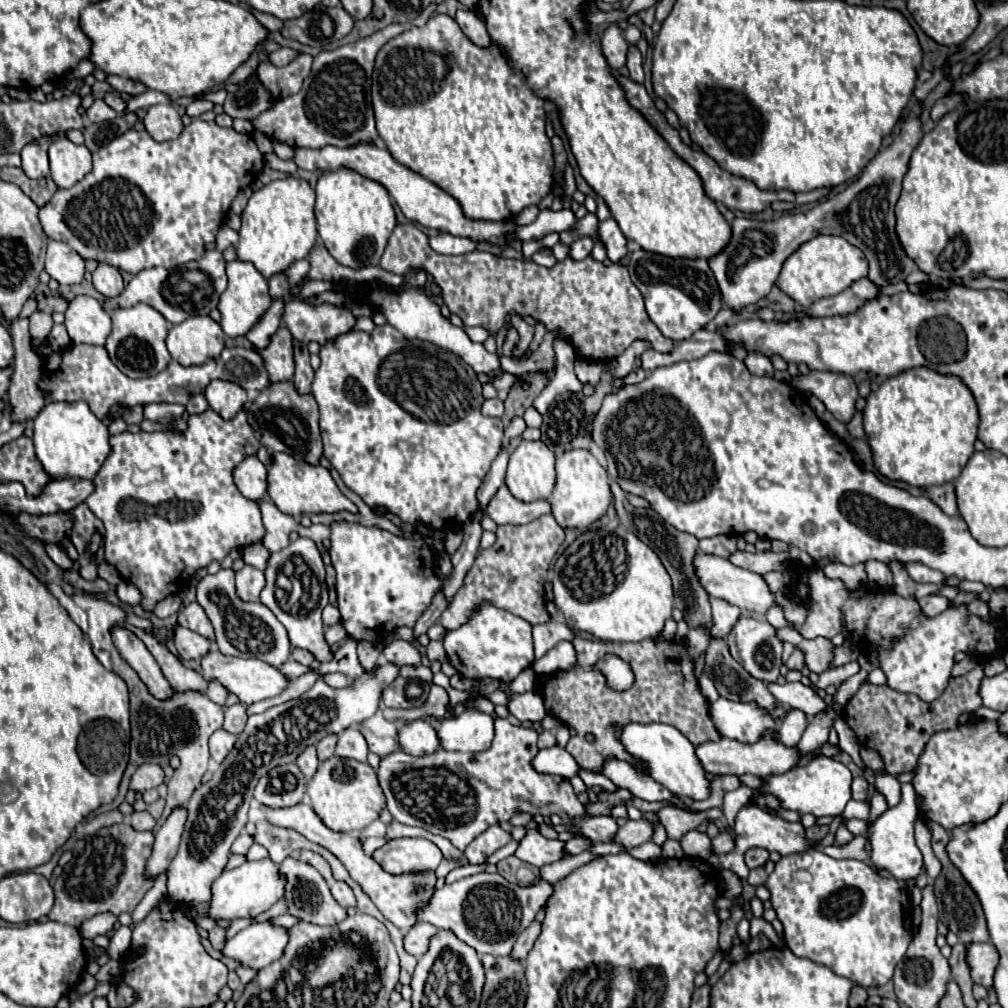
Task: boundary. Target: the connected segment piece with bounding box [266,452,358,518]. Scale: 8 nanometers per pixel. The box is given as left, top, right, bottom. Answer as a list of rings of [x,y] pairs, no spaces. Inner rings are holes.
[[[272,454],[272,462],[268,466],[268,498],[284,512],[290,514],[294,518],[298,518],[298,514],[318,514],[318,512],[358,512],[356,504],[350,502],[340,488],[336,486],[336,482],[332,480],[330,472],[322,466],[308,466],[306,462],[296,462],[292,456],[288,454]]]

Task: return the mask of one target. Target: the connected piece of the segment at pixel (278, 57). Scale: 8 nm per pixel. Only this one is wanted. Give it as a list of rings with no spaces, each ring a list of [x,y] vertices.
[[[278,48],[278,50],[270,52],[266,58],[268,58],[268,62],[274,64],[274,66],[286,66],[288,62],[292,62],[292,58],[294,58],[296,54],[298,54],[298,52],[292,50],[292,48]]]

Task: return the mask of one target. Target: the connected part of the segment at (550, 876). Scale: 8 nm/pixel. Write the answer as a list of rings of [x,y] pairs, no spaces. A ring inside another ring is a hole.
[[[582,852],[578,856],[572,856],[572,858],[564,858],[564,860],[558,860],[558,862],[552,862],[552,864],[546,864],[540,868],[540,876],[546,878],[550,884],[556,882],[558,878],[564,878],[568,874],[568,870],[574,870],[576,866],[584,864],[584,862],[590,862],[592,858],[596,858],[592,852]]]

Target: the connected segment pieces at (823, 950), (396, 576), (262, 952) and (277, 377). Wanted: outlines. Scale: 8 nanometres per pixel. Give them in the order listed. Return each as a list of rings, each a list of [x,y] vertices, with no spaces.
[[[820,850],[782,856],[768,878],[766,888],[772,894],[770,902],[784,926],[786,946],[796,956],[828,966],[834,974],[844,976],[862,988],[884,986],[892,978],[896,964],[906,954],[906,948],[912,940],[912,906],[908,902],[906,888],[894,878],[880,876],[866,862],[836,860]]]
[[[332,522],[332,566],[336,568],[336,592],[342,624],[350,638],[384,642],[396,628],[414,626],[420,614],[430,606],[432,596],[442,588],[442,580],[434,574],[434,550],[426,542],[406,540],[380,528],[354,526],[348,522]]]
[[[270,922],[250,924],[226,942],[222,954],[240,962],[240,966],[260,970],[280,958],[286,942],[288,932],[284,928],[272,926]]]
[[[280,326],[272,336],[266,348],[258,350],[254,348],[264,362],[264,368],[268,372],[270,382],[286,382],[294,376],[294,346],[292,346],[292,334],[288,328]]]

